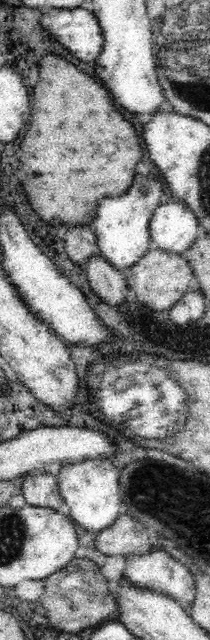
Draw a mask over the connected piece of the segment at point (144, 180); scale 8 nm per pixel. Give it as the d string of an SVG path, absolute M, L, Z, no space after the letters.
M160 170L159 175L143 175L137 174L133 179L133 185L131 189L127 189L123 195L117 195L117 197L103 197L99 201L99 207L97 207L97 219L91 221L90 227L95 232L97 243L99 244L100 254L107 258L115 267L125 270L127 267L131 267L133 263L137 263L140 257L143 257L144 253L147 253L153 244L150 234L150 222L153 213L161 203L161 195L163 195L163 185L165 185L164 178Z

